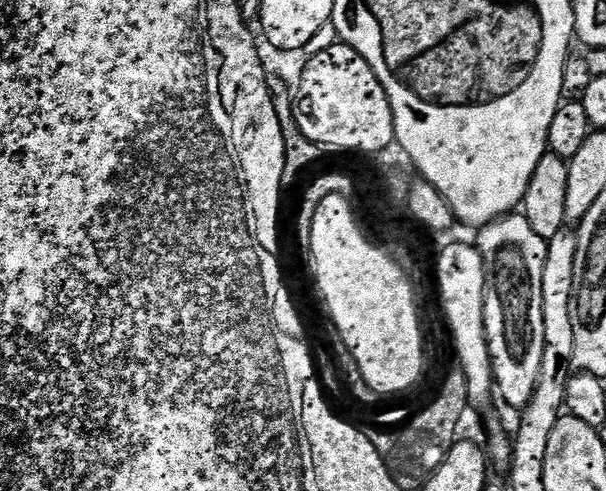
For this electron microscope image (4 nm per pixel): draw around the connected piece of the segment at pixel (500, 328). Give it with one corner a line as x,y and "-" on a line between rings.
507,214
501,220
487,224
476,240
476,247
483,258
483,266
486,271
486,297
484,298
484,326
488,350
491,354
491,366
494,368
494,382
497,395
506,399
506,404
515,410
521,410
529,404
540,378
540,362
544,362
544,310
542,309
542,291
534,286
530,293
513,292
517,284
526,284
530,276
522,272
518,264
510,264
518,256
522,248
524,234
530,232
530,223
525,214

